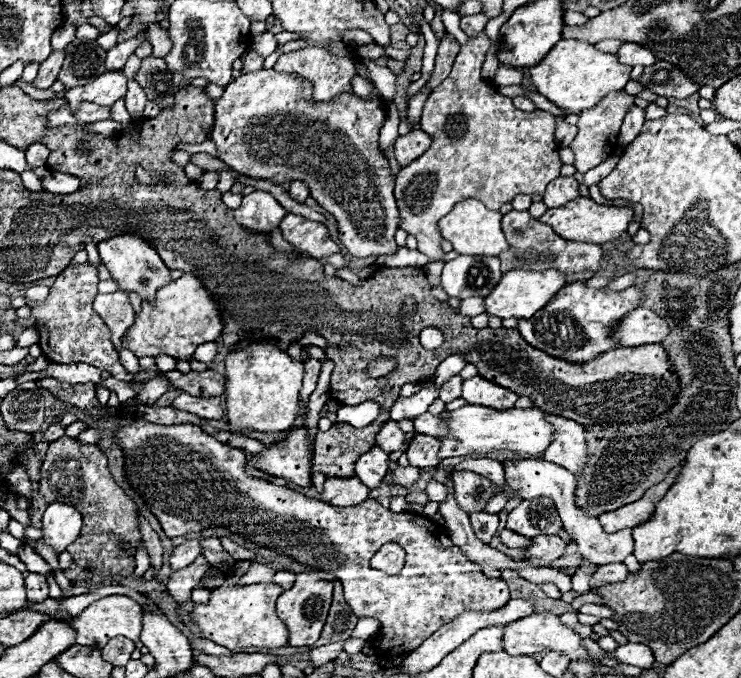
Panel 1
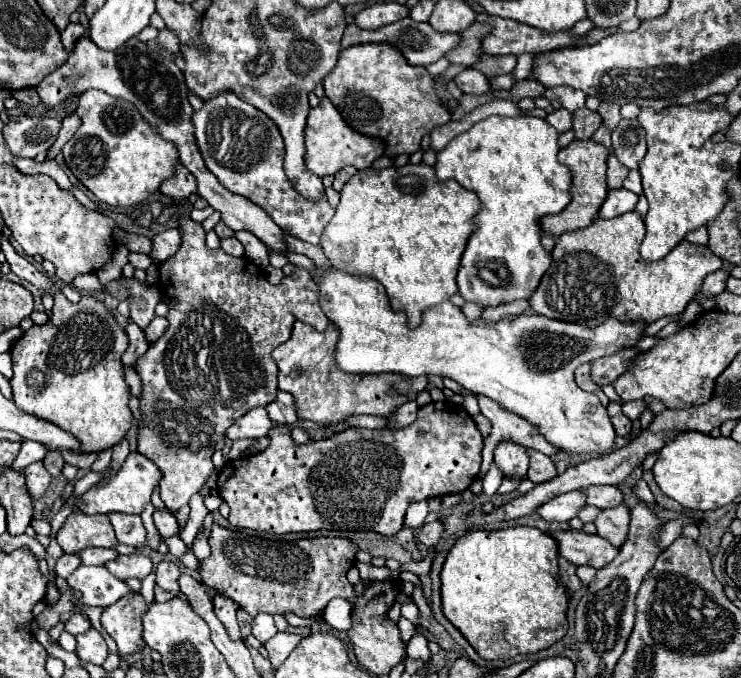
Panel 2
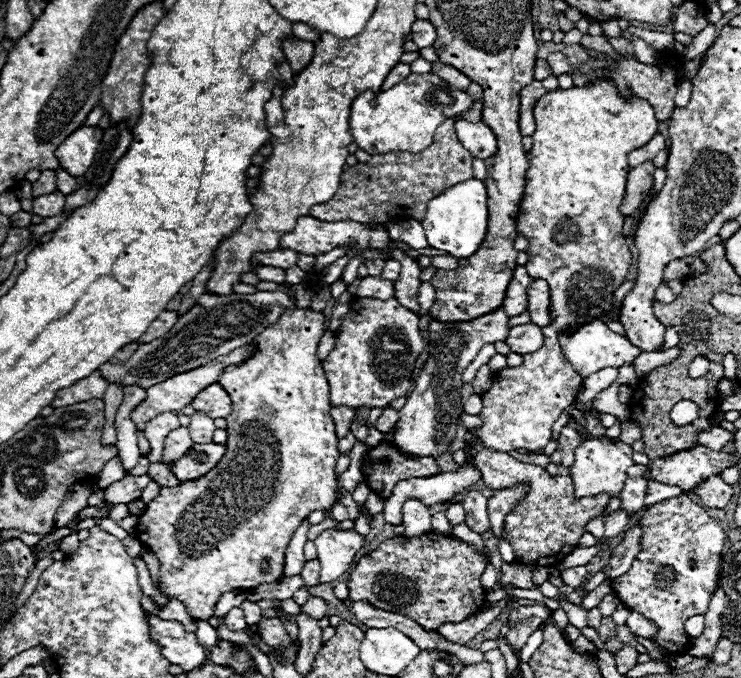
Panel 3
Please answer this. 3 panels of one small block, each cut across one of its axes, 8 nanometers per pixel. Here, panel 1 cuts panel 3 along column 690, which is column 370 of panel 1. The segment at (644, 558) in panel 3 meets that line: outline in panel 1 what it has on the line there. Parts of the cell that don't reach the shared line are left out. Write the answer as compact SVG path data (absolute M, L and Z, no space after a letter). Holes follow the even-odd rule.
M40 376L34 380L40 388L48 390L52 396L56 396L62 404L74 406L86 414L90 414L94 420L108 420L114 418L116 432L112 434L114 444L118 444L124 452L124 474L132 486L132 490L144 500L144 504L150 508L150 512L158 518L162 524L162 530L168 538L184 536L188 532L200 532L210 526L228 526L230 530L238 532L240 536L252 538L260 546L270 546L272 550L280 550L294 560L302 564L310 564L322 572L338 576L338 580L344 586L344 598L350 604L352 612L356 612L358 618L378 618L380 630L372 638L372 644L376 648L376 654L382 658L396 658L404 652L410 652L418 648L436 628L448 624L456 616L460 616L466 610L484 610L492 612L496 608L502 608L510 596L506 582L500 578L486 578L478 564L472 564L458 546L452 544L448 538L444 526L432 522L426 516L400 512L394 514L386 508L382 508L376 500L366 500L360 506L350 508L338 508L330 506L326 502L310 500L294 490L274 486L264 480L250 478L246 474L246 456L242 450L230 448L228 444L218 442L214 436L206 434L200 426L194 424L174 424L174 426L162 426L138 418L128 416L112 416L108 406L102 406L94 392L94 382L84 384L68 384L60 382L56 378ZM384 544L398 544L406 552L406 564L396 576L388 576L382 570L374 570L370 566L370 558L384 546Z

